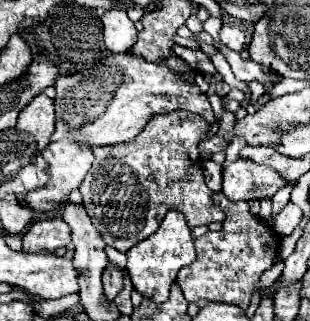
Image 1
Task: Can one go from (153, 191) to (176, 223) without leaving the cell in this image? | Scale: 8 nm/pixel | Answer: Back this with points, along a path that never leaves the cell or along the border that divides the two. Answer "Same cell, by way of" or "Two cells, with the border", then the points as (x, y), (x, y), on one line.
Two cells, with the border (126, 253), (132, 246), (136, 246), (136, 244), (146, 240), (148, 236), (154, 234), (169, 211), (179, 210), (184, 214), (191, 229)

